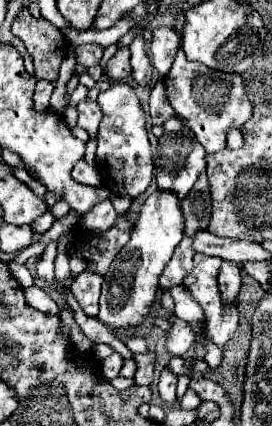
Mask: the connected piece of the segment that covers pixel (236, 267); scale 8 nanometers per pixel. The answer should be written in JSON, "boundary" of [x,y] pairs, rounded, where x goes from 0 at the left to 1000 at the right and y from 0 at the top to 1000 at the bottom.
{"boundary":[[[820,613],[805,631],[805,674],[827,711],[857,711],[886,674],[886,622],[857,613]]]}

